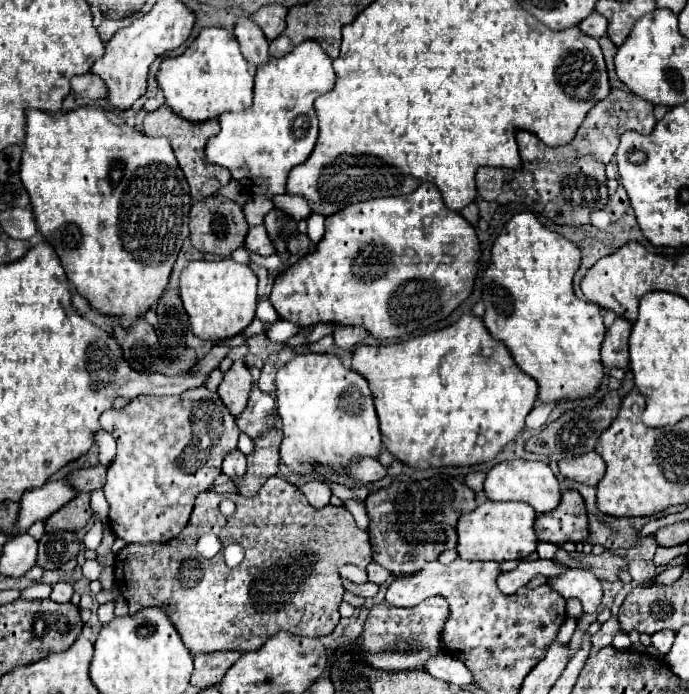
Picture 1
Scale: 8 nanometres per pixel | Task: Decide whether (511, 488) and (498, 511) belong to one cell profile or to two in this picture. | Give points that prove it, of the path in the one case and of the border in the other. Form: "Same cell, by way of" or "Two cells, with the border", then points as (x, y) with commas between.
Two cells, with the border (488, 499), (496, 502), (523, 502), (529, 504), (532, 508), (534, 508), (534, 510), (537, 512), (537, 515)

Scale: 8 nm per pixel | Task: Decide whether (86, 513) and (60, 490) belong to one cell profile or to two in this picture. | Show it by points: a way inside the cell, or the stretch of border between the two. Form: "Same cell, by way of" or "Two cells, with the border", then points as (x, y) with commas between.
Two cells, with the border (43, 521), (46, 521), (46, 518), (49, 518), (54, 512), (66, 506), (68, 502), (71, 502), (77, 496), (77, 491)

